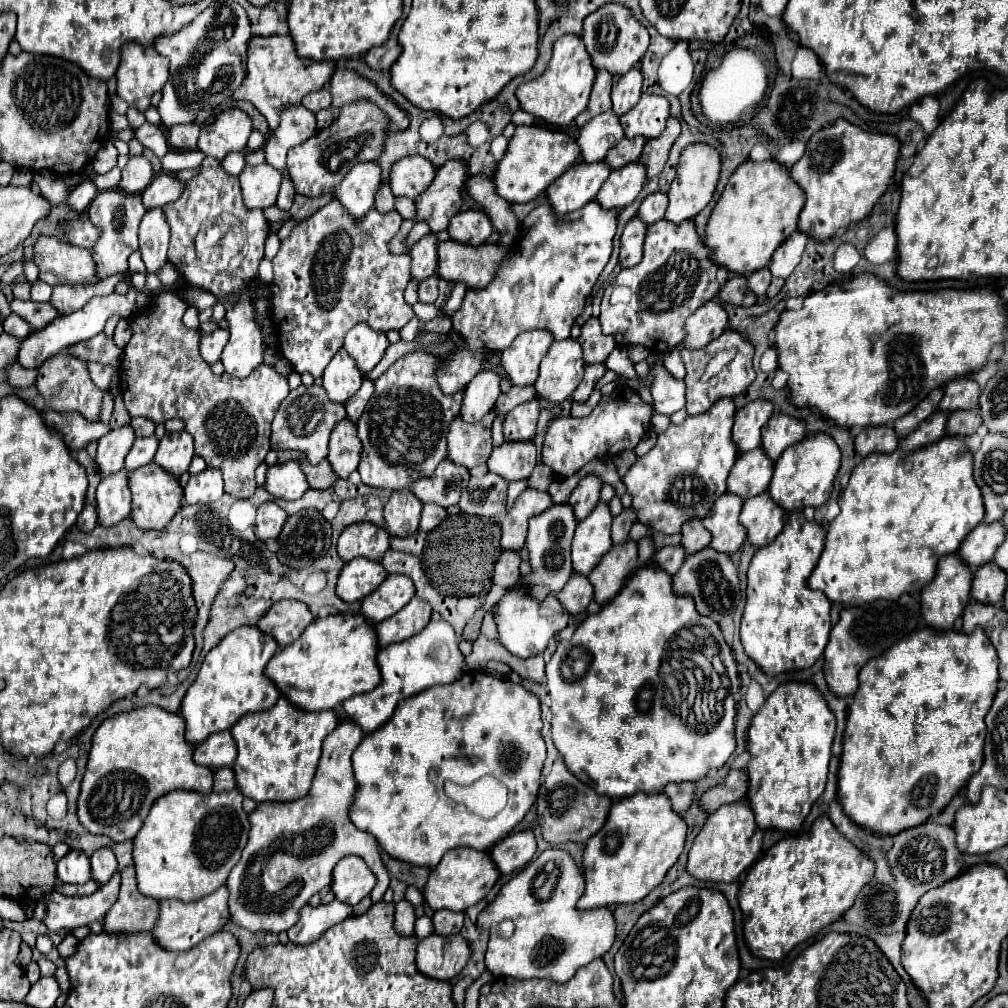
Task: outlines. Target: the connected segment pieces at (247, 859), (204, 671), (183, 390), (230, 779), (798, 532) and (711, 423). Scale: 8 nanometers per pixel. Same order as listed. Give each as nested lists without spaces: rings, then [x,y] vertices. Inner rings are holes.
[[[338,722],[334,732],[324,740],[322,758],[310,792],[294,802],[258,804],[250,814],[252,830],[248,844],[242,850],[240,862],[228,876],[230,920],[250,932],[264,930],[280,934],[292,928],[308,900],[332,884],[332,870],[338,860],[350,854],[362,856],[376,874],[377,883],[370,893],[372,902],[383,900],[390,877],[380,858],[378,840],[370,832],[358,830],[350,820],[350,808],[358,788],[350,756],[362,736],[364,732],[356,722]]]
[[[240,626],[228,632],[220,644],[208,652],[180,708],[180,714],[186,720],[188,742],[198,746],[210,734],[230,730],[246,712],[266,710],[280,698],[280,690],[264,674],[264,668],[276,650],[278,642],[268,634],[262,634],[258,626]]]
[[[170,290],[160,292],[154,296],[154,304],[142,312],[142,316],[134,316],[130,320],[132,340],[124,348],[122,364],[120,364],[120,384],[122,384],[122,398],[126,404],[126,410],[132,418],[144,416],[158,422],[180,418],[186,424],[186,432],[192,434],[196,454],[206,460],[210,468],[220,468],[224,474],[224,490],[232,494],[234,498],[250,498],[256,490],[254,482],[254,470],[264,460],[268,448],[270,448],[270,424],[274,420],[274,414],[280,406],[280,402],[290,392],[288,382],[282,374],[278,374],[272,366],[260,364],[252,370],[250,376],[244,380],[232,378],[228,374],[212,374],[210,364],[202,360],[198,342],[200,332],[190,330],[182,324],[182,314],[188,306],[178,300]]]
[[[218,768],[214,772],[214,792],[228,792],[236,786],[236,776],[232,768]]]
[[[794,510],[790,512],[788,524],[784,530],[766,546],[758,548],[750,568],[748,568],[748,588],[746,588],[746,608],[742,616],[740,626],[740,638],[746,654],[770,676],[776,676],[780,672],[790,670],[802,670],[810,668],[824,652],[828,638],[830,638],[830,600],[824,596],[824,592],[808,588],[808,578],[818,564],[818,558],[824,550],[824,538],[826,530],[818,522],[806,520],[804,512]]]
[[[722,398],[706,414],[688,416],[680,426],[670,424],[670,428],[658,436],[656,446],[640,456],[622,476],[640,522],[648,522],[656,532],[676,534],[686,520],[694,516],[704,518],[710,512],[714,500],[726,492],[726,478],[738,458],[738,448],[730,432],[734,414],[734,402]]]

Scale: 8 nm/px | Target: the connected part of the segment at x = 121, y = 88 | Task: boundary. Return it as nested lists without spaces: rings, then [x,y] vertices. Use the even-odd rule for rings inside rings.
[[[136,42],[122,46],[122,60],[116,72],[116,94],[138,112],[146,112],[154,92],[160,92],[168,80],[168,60],[154,48]]]

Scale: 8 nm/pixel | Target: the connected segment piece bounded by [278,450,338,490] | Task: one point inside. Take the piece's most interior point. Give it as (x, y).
(321, 476)

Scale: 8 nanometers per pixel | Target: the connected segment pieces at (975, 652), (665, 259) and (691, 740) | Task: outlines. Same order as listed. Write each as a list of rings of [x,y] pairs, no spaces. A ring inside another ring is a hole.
[[[922,628],[918,632],[912,632],[910,636],[902,638],[896,642],[892,648],[888,648],[882,656],[868,660],[862,666],[862,672],[858,676],[860,688],[854,694],[854,702],[850,704],[848,710],[848,720],[846,720],[846,732],[844,732],[844,752],[842,752],[842,762],[838,770],[838,800],[844,808],[844,812],[858,822],[858,826],[872,830],[876,834],[898,834],[910,826],[918,826],[938,812],[946,808],[946,804],[956,796],[956,792],[970,780],[972,774],[976,774],[982,766],[984,758],[984,738],[986,738],[986,724],[984,718],[994,702],[994,694],[998,692],[998,656],[996,648],[990,644],[986,632],[982,628],[976,628],[972,634],[966,632],[954,632],[954,630],[934,630],[934,628]]]
[[[660,220],[648,226],[644,258],[632,268],[624,268],[602,296],[600,322],[602,330],[612,334],[620,344],[642,344],[652,352],[664,354],[676,348],[684,338],[686,318],[704,302],[716,298],[718,266],[710,260],[692,220],[670,224]]]
[[[648,564],[636,570],[626,578],[620,592],[602,606],[598,614],[588,616],[570,640],[562,640],[556,646],[556,652],[546,664],[546,686],[552,698],[552,740],[558,752],[562,754],[568,770],[584,784],[592,786],[598,794],[606,794],[610,798],[626,798],[638,792],[658,794],[670,782],[684,780],[700,780],[704,778],[708,768],[722,768],[730,754],[736,750],[736,732],[734,732],[734,716],[736,716],[736,700],[734,696],[740,692],[738,668],[732,656],[730,646],[726,644],[720,624],[708,616],[702,616],[696,610],[696,604],[690,596],[678,596],[672,590],[672,576],[662,570],[658,564]]]

